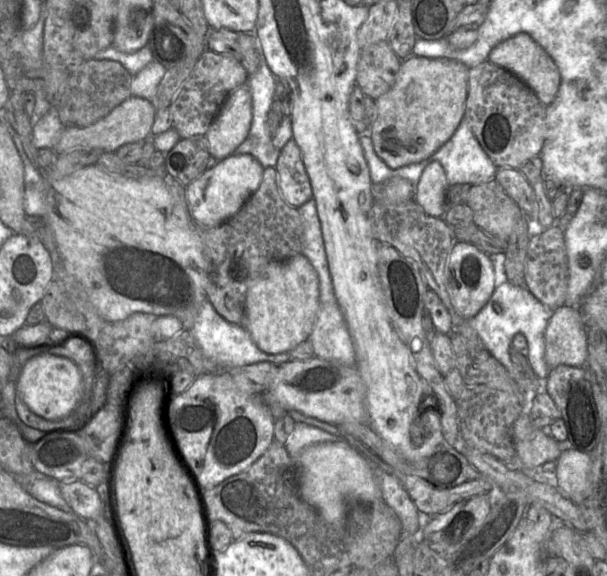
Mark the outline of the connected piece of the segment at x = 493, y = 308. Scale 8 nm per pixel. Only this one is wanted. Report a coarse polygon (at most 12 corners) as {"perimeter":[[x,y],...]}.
{"perimeter":[[496,286],[467,320],[526,396],[538,393],[513,364],[512,338],[545,380],[545,329],[555,311],[525,286]]}

